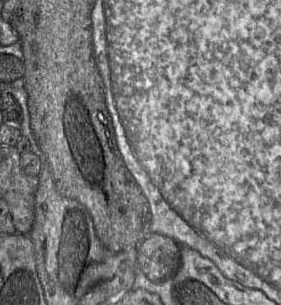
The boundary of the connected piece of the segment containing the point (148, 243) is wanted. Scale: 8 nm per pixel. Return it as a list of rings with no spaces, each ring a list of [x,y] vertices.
[[[151,232],[138,245],[137,266],[151,281],[172,279],[180,266],[180,245],[170,237]]]

